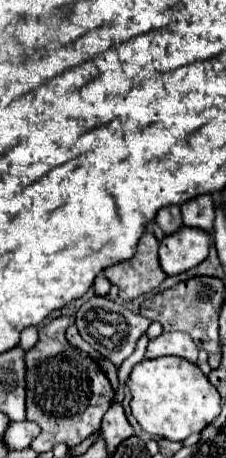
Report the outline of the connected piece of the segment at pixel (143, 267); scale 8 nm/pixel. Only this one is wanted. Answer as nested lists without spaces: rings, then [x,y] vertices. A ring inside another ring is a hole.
[[[147,231],[139,239],[135,257],[103,271],[111,285],[119,287],[121,299],[137,299],[139,295],[145,295],[159,287],[161,281],[167,277],[163,275],[163,269],[159,265],[157,247],[159,241],[153,237],[153,233]]]

